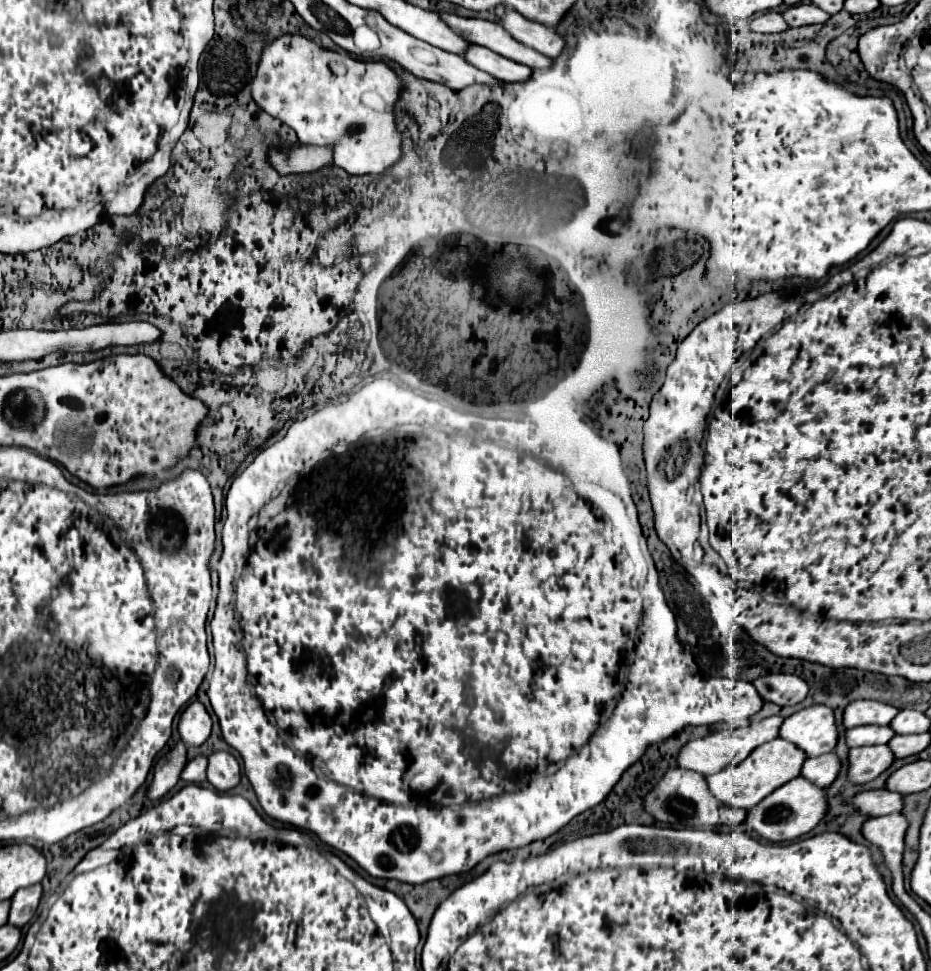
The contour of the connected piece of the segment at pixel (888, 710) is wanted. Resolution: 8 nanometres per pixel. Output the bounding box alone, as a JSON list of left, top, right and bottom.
[842,701,898,729]

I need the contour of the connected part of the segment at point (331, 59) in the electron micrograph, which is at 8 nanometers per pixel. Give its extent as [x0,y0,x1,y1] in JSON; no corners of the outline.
[252,37,402,175]

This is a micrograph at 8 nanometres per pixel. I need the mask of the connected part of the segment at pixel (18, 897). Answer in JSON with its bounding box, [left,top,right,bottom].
[8,885,42,927]

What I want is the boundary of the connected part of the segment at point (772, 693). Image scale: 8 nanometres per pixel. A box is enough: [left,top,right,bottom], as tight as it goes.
[752,673,808,705]

